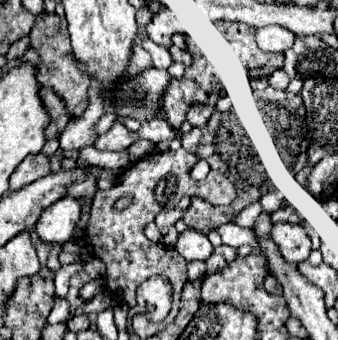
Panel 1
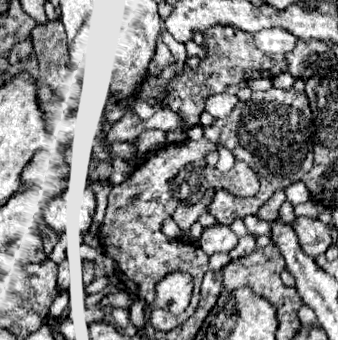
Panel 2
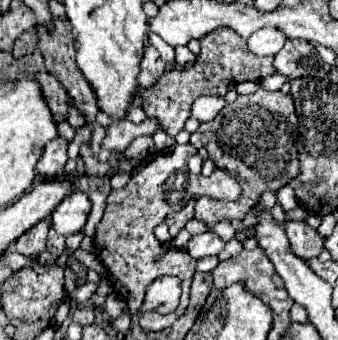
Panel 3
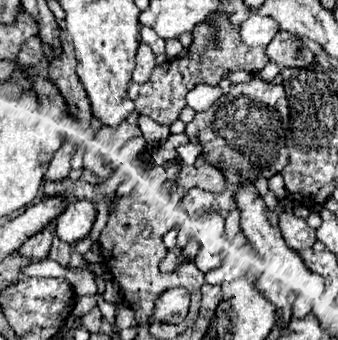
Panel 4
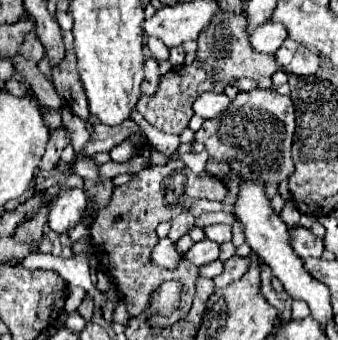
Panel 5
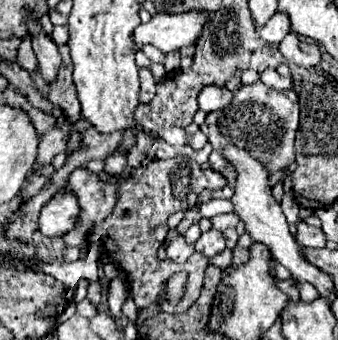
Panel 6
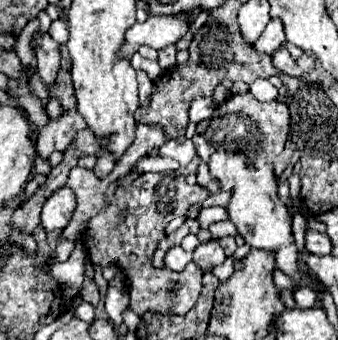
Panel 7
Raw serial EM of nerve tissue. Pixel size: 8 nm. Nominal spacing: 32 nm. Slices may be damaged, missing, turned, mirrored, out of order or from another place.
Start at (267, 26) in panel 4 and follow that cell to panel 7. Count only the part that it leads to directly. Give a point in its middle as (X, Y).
(274, 36)

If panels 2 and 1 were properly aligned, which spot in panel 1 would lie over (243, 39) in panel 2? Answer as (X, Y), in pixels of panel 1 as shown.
(247, 35)

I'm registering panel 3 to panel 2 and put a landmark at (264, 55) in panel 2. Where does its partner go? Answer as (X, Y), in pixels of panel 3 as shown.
(255, 58)

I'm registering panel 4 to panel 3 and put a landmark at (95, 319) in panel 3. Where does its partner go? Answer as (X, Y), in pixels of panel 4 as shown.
(102, 327)

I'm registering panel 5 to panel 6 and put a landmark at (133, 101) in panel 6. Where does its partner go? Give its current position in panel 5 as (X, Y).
(137, 96)

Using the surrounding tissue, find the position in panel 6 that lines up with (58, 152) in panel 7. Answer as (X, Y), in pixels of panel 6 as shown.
(58, 153)

